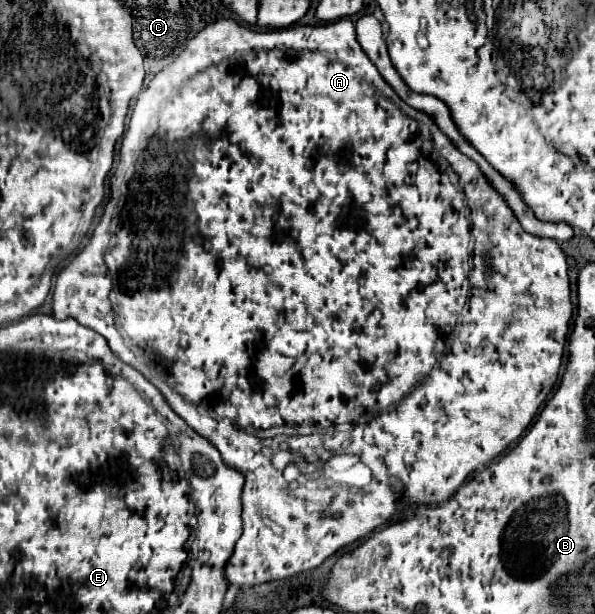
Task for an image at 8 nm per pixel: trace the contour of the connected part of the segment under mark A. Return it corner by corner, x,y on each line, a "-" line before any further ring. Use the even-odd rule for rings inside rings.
219,19
215,23
209,23
205,29
201,29
183,49
183,53
163,67
151,83
137,95
137,101
133,105
131,121
127,127
127,133
121,139
121,149
119,149
119,165
115,173
109,179
109,199
103,205
103,215
89,237
89,243
59,271
55,291
53,291
53,317
55,319
67,319
73,317
77,323
95,329
101,333
107,341
109,347
115,351
115,355
135,367
149,383
153,383
161,395
167,399
171,409
189,425
193,427
201,437
205,437
217,451
221,453
221,459
227,467
237,469
239,473
245,475
245,489
243,489
243,533
235,543
233,555
229,557
229,563
225,565
225,577
231,585
237,587
253,587
259,583
275,581
275,579
289,579
293,575
311,571
319,567
327,557
343,549
345,545
351,545
359,541
361,537
373,533
377,527
385,525
391,521
391,517
399,511
403,511
405,505
409,507
421,507
421,505
433,505
447,501
451,493
457,491
457,487
479,467
487,465
489,461
497,459
503,449
507,449
513,441
521,437
521,433
527,429
527,425
533,421
535,413
551,393
551,389
557,383
559,377
559,367
563,361
563,349
567,343
569,335
569,323
573,317
573,303
571,303
571,287
569,287
569,277
567,277
567,261
565,253
561,251
559,243
553,243
553,239
537,239
535,235
529,235
527,231
521,231
521,223
513,219
513,211
505,207
505,199
485,183
485,175
477,171
477,163
471,159
465,159
453,143
449,143
449,137
437,129
431,117
427,117
421,111
415,111
407,103
403,103
403,113
401,109
391,103
391,101
401,101
397,99
397,93
381,79
369,57
365,57
361,45
355,39
355,25
351,19
339,19
329,25
295,25
287,29
273,29
273,31
253,31
247,25
241,25
235,19
-
311,435
317,441
323,441
323,447
327,443
327,461
313,469
311,467
-
294,463
301,471
301,478
296,479
293,487
303,487
305,493
313,489
313,495
321,491
321,499
303,499
303,497
293,497
289,493
289,487
285,479
281,477
281,471
287,465

